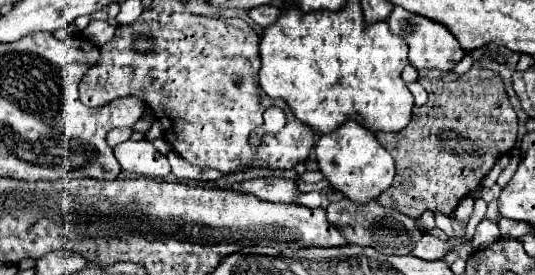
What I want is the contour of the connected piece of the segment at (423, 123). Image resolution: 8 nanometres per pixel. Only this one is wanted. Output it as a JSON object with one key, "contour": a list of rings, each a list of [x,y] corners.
{"contour":[[[425,68],[419,72],[419,82],[427,88],[429,100],[427,104],[413,108],[409,126],[397,134],[377,132],[379,144],[393,156],[397,168],[391,188],[387,188],[377,198],[377,202],[395,208],[415,220],[425,210],[451,216],[457,204],[483,182],[487,172],[495,166],[497,158],[505,152],[511,152],[517,142],[517,114],[511,108],[505,86],[497,74],[491,74],[491,78],[463,78],[449,72],[443,72],[439,76],[439,70]]]}

